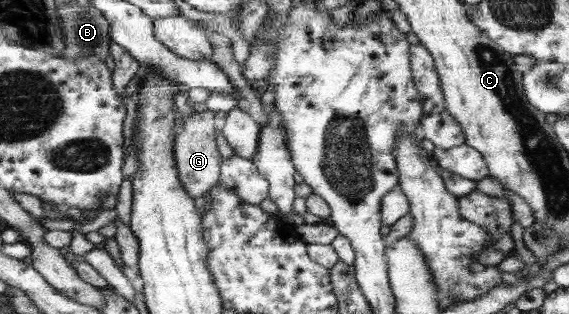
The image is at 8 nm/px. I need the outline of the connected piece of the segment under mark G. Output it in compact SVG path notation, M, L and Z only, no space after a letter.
M210 110L195 112L190 116L180 117L180 131L176 131L176 139L174 140L174 158L178 173L180 174L182 185L185 190L190 194L190 197L202 197L206 191L210 191L216 183L218 177L221 177L221 162L224 160L218 148L216 147L216 127L215 122L217 119L214 112Z

